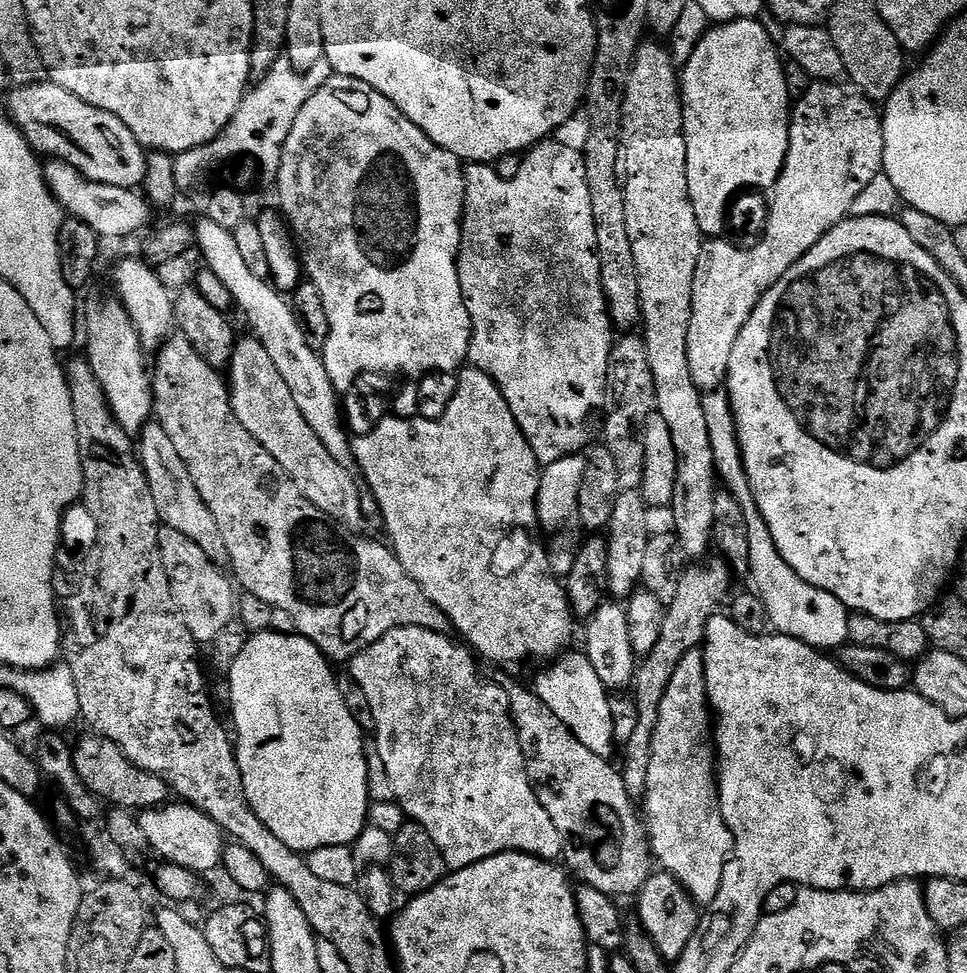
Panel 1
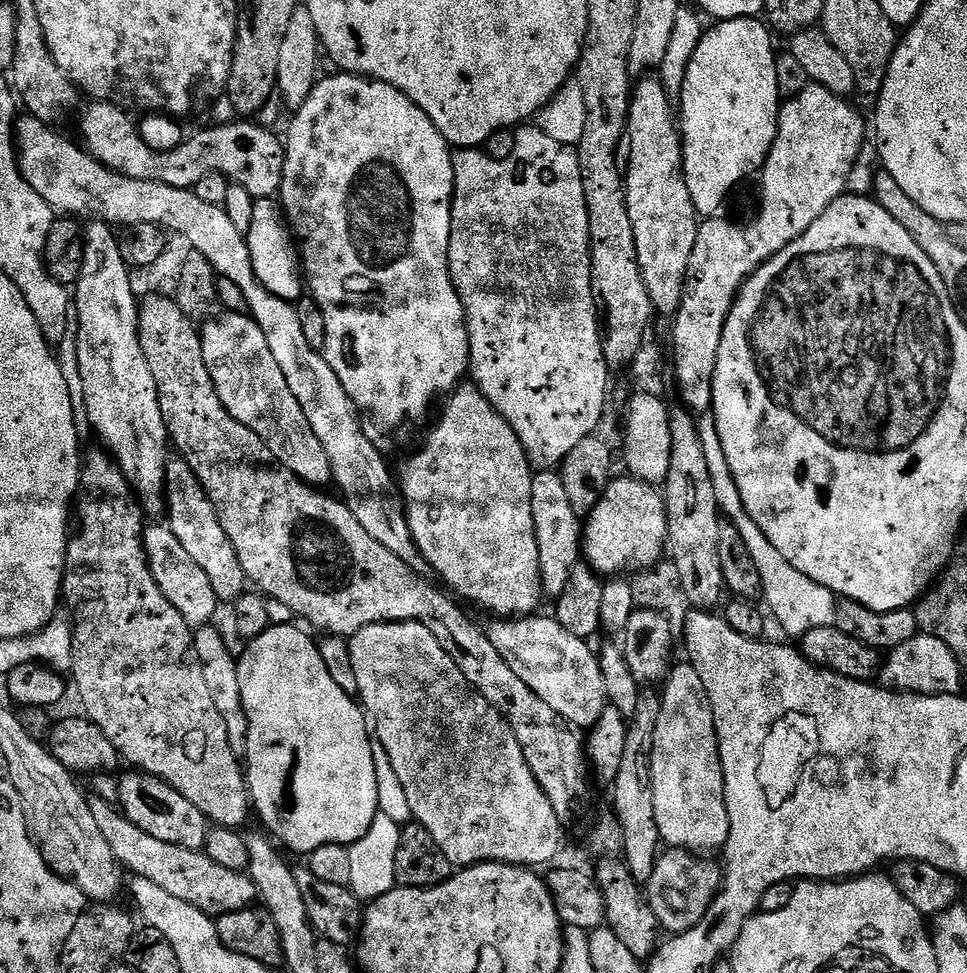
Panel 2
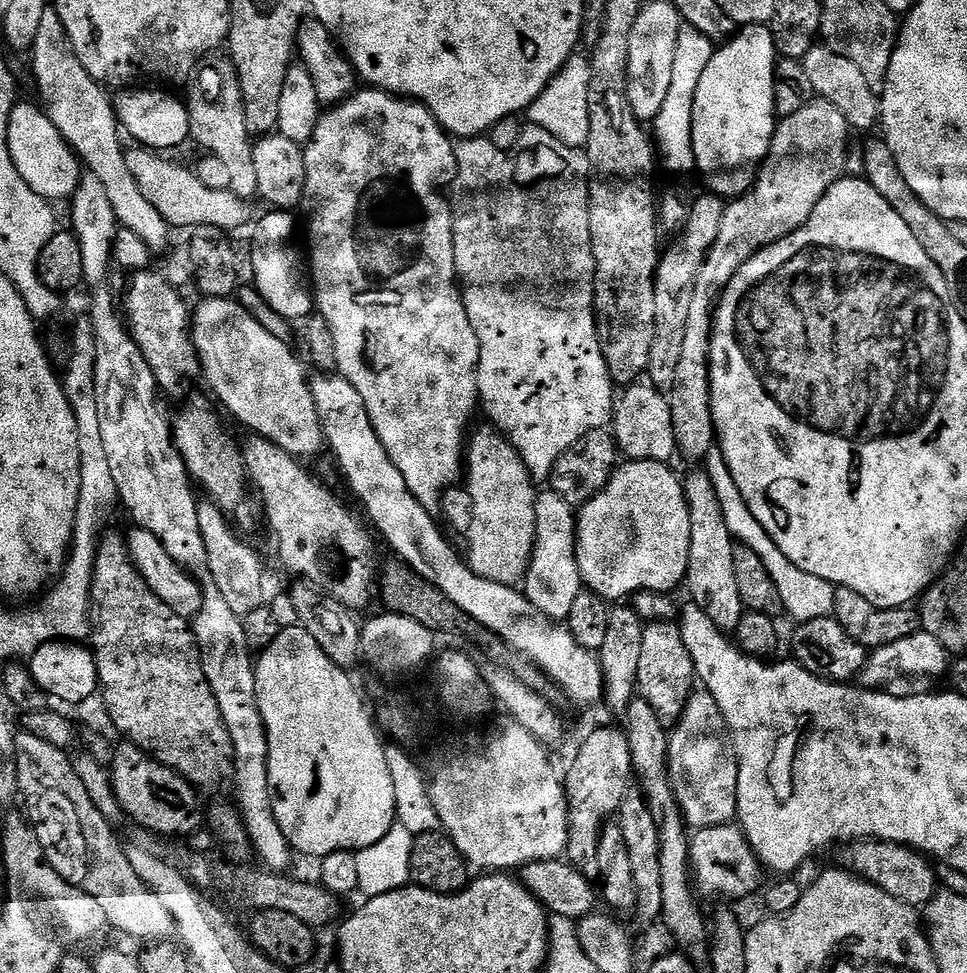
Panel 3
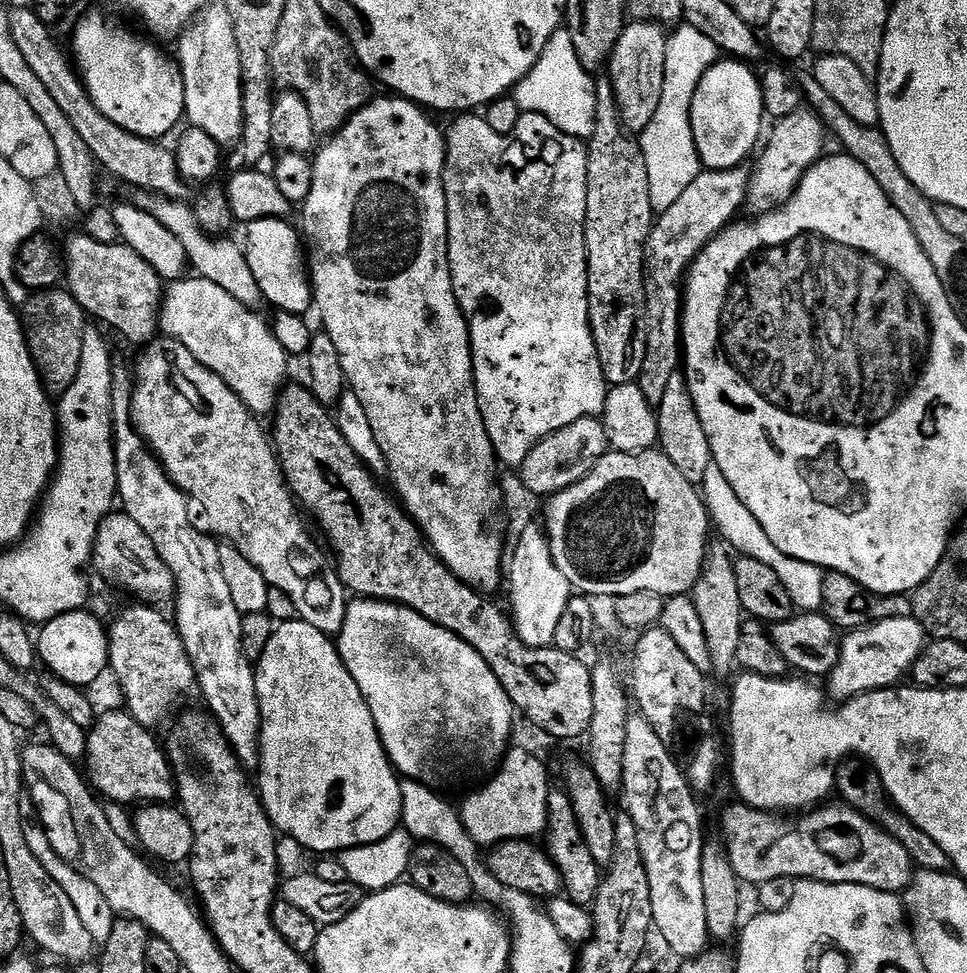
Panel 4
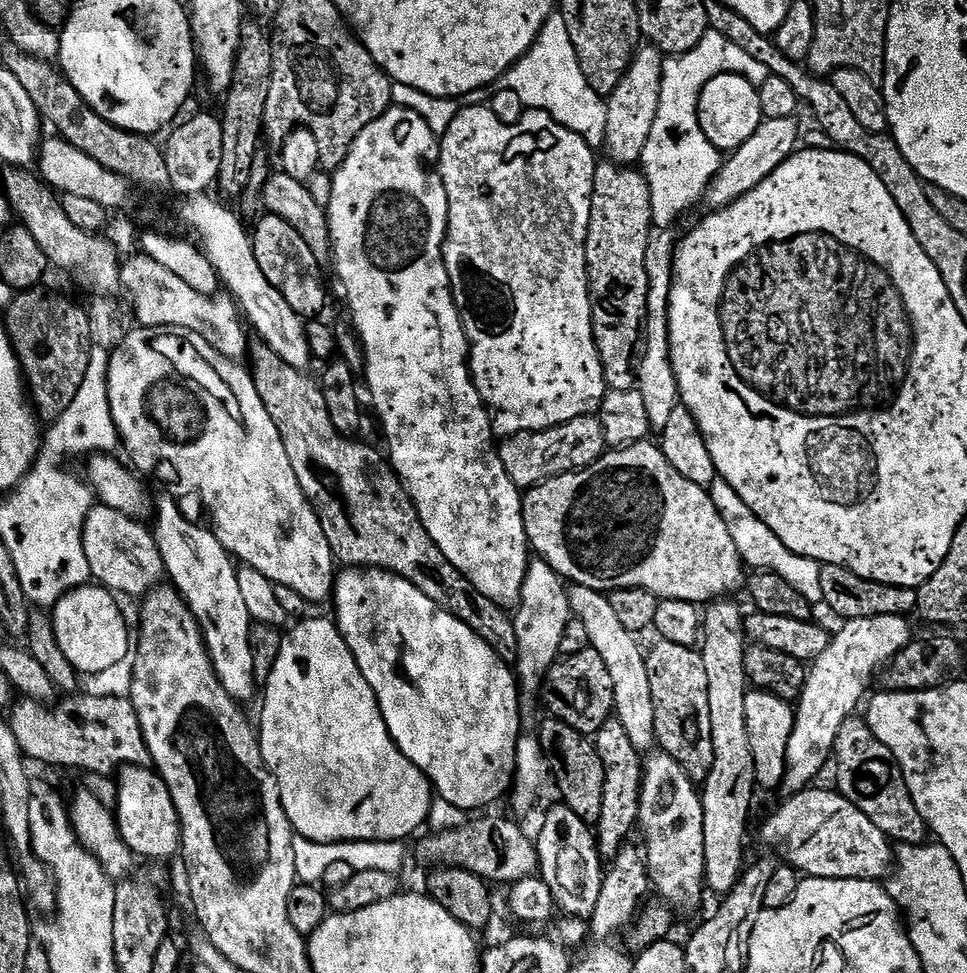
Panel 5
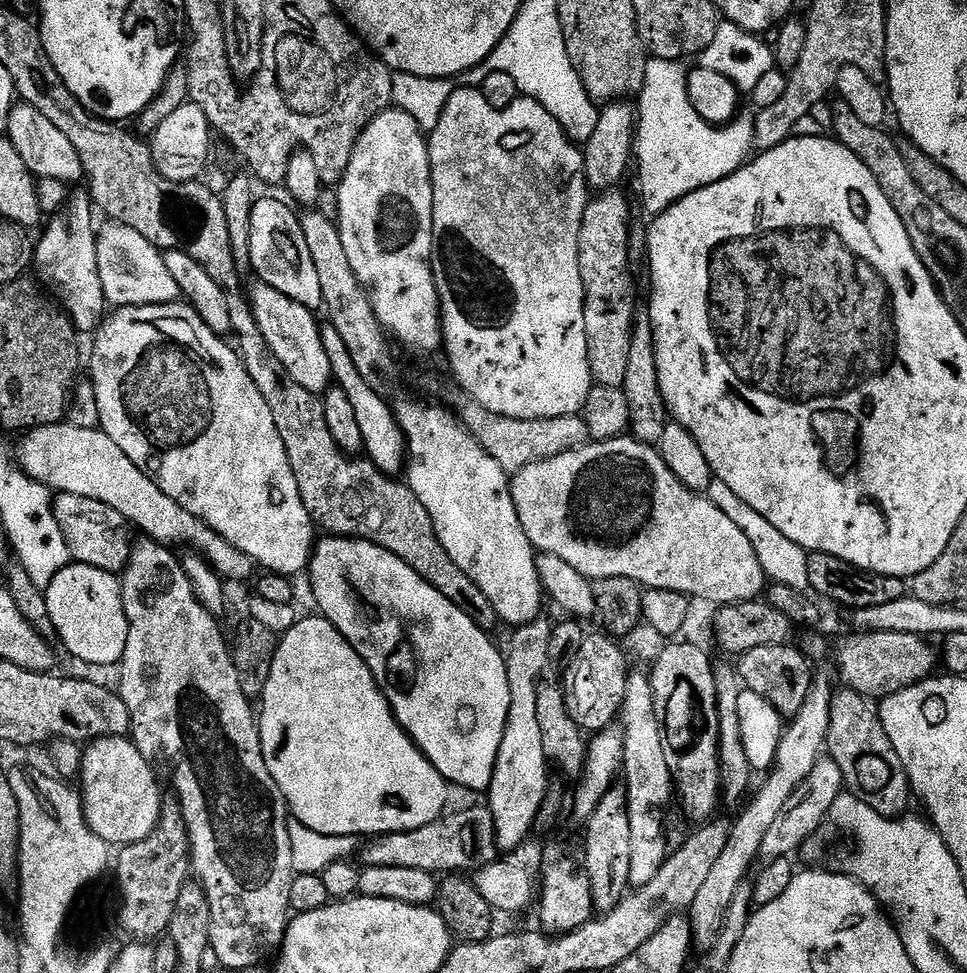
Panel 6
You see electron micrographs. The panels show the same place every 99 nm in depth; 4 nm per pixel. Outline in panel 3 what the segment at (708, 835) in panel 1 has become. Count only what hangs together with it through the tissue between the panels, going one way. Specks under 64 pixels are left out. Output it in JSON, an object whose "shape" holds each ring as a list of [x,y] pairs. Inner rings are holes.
{"shape":[[[697,690],[690,693],[680,721],[667,733],[666,775],[685,825],[697,829],[736,820],[736,765],[726,743],[726,729],[720,719],[720,711],[716,709],[714,698],[708,692]]]}

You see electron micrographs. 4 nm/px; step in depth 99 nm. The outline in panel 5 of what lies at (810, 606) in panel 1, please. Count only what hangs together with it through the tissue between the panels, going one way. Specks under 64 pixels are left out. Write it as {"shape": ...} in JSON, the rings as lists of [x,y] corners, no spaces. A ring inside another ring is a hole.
{"shape":[[[719,478],[714,479],[710,491],[714,506],[720,512],[734,538],[734,546],[738,550],[741,561],[745,565],[753,564],[752,568],[756,570],[775,572],[784,578],[798,594],[802,594],[802,597],[806,598],[812,606],[823,605],[824,595],[822,594],[822,574],[820,573],[822,566],[819,562],[794,554],[789,548],[782,546],[782,542],[770,530],[770,526],[766,526],[766,522],[762,522],[754,515],[750,506],[746,506],[746,502],[742,502],[742,498],[738,498],[736,491],[726,481]]]}

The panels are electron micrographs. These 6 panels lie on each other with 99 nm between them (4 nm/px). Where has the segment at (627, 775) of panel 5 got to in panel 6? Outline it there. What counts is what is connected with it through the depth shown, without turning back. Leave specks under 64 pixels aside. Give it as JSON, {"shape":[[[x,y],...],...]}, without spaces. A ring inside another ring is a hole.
{"shape":[[[613,786],[586,822],[588,837],[582,843],[584,861],[590,874],[592,906],[597,913],[612,912],[623,902],[630,885],[630,814],[628,813],[628,790]]]}

